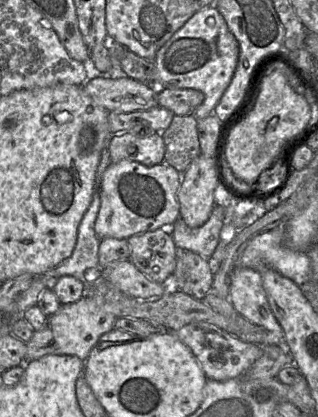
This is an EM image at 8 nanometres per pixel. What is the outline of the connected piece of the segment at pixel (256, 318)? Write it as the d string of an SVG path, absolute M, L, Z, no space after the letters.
M236 268L231 276L229 300L250 322L283 338L284 331L270 308L259 271Z

